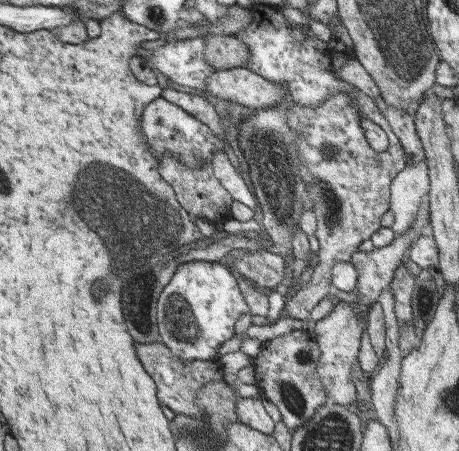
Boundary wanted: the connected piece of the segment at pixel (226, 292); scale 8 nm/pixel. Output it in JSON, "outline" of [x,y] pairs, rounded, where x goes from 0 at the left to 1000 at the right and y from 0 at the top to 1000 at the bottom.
{"outline":[[[416,579],[383,590],[368,625],[353,639],[340,665],[340,721],[349,741],[346,758],[368,772],[368,778],[399,800],[434,800],[458,805],[473,798],[473,772],[508,745],[508,718],[527,701],[540,696],[542,681],[516,639],[503,603],[473,581]]]}

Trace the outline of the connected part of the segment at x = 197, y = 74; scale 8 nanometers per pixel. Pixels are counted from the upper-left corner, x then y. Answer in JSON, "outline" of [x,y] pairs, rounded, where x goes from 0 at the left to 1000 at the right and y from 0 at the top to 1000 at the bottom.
{"outline":[[[425,82],[414,86],[375,86],[351,104],[333,111],[322,129],[322,142],[344,155],[377,184],[442,202],[447,180],[468,160],[451,137],[444,137],[442,104],[447,86]]]}

